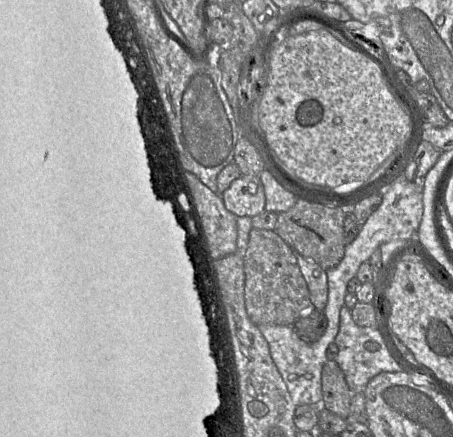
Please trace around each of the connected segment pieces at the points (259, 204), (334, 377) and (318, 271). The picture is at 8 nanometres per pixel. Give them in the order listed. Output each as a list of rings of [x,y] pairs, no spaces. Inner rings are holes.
[[[241,176],[222,194],[225,207],[236,216],[253,217],[265,210],[265,192],[260,176]]]
[[[328,360],[323,366],[322,392],[321,408],[329,410],[342,419],[348,419],[350,415],[351,390],[335,360]]]
[[[296,253],[296,258],[308,285],[313,306],[319,311],[324,311],[328,301],[327,271],[299,253]]]

